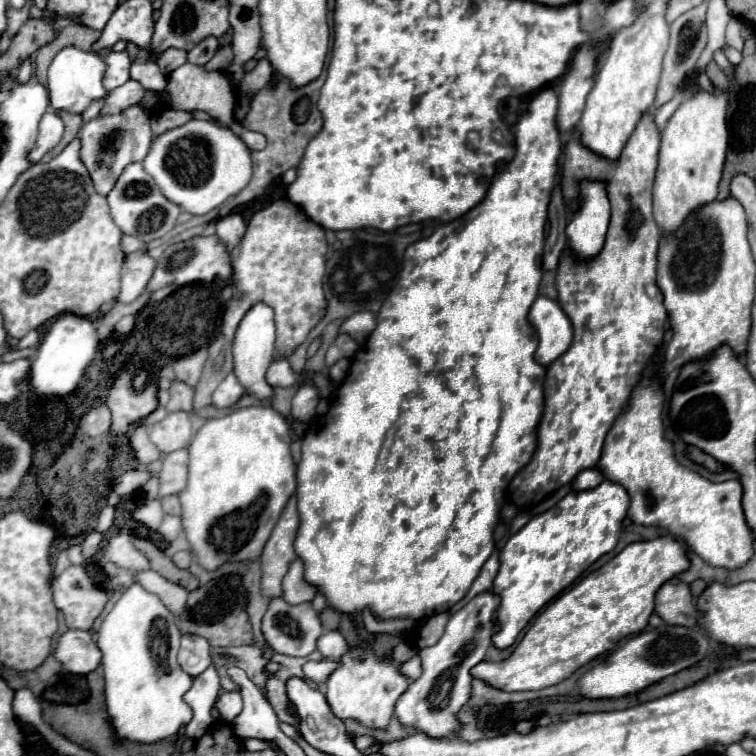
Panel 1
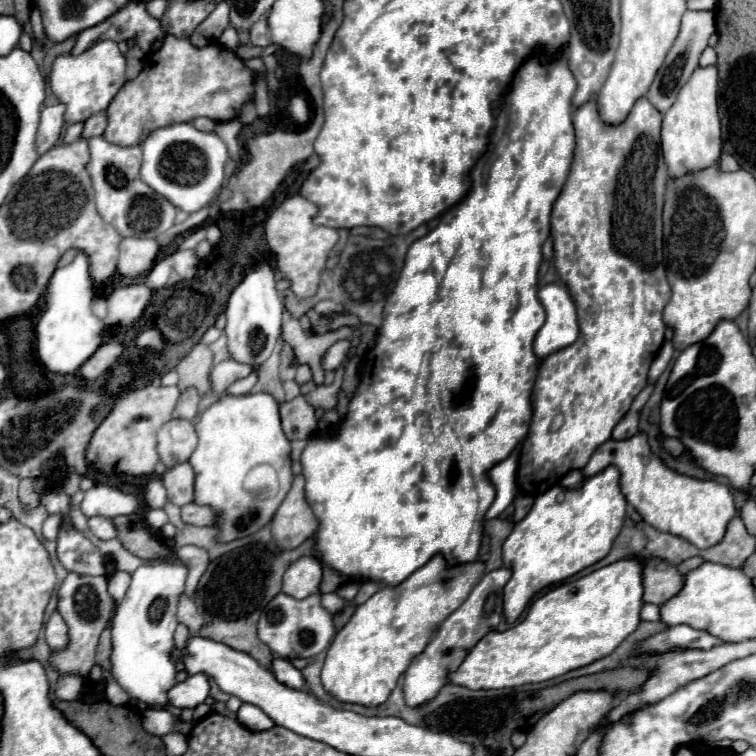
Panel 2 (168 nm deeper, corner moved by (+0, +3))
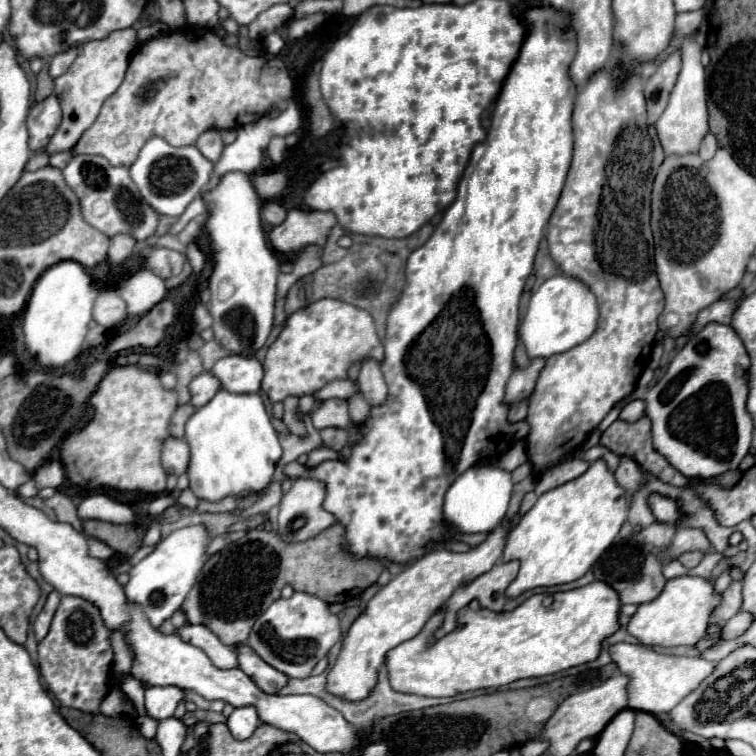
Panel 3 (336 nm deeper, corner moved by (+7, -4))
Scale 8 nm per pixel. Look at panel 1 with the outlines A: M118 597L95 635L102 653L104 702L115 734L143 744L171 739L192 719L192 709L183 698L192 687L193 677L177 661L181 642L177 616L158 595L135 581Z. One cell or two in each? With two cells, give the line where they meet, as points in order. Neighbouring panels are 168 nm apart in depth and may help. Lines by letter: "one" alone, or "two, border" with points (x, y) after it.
A: one

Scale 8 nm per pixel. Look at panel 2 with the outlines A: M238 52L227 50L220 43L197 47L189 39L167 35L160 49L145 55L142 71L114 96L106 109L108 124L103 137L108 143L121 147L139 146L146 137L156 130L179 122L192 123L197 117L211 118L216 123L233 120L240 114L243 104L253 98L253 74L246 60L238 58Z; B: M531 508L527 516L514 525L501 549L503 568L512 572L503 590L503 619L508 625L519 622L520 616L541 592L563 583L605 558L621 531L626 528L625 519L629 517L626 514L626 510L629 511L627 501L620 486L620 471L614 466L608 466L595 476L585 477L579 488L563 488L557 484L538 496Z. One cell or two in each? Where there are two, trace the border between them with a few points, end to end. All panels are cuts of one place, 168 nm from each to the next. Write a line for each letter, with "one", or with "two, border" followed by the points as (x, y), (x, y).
A: one
B: one

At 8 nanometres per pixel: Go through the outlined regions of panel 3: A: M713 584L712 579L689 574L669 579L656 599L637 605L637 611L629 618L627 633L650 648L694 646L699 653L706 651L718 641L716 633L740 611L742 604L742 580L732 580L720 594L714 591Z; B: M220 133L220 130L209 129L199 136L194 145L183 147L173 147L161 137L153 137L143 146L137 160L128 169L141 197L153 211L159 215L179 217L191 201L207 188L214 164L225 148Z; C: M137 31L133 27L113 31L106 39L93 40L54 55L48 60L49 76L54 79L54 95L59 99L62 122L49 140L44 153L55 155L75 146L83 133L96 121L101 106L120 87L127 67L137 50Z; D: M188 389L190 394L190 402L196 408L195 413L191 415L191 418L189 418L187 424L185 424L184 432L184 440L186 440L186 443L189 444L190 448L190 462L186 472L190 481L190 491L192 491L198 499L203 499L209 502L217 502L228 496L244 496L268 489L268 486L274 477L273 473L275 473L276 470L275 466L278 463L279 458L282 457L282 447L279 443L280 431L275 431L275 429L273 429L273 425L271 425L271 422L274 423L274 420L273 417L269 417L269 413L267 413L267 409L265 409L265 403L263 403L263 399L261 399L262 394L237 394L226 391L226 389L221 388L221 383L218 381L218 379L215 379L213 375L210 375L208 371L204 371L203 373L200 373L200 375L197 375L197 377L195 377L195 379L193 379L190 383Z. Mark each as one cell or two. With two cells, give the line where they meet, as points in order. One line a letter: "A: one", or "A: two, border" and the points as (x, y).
A: two, border (720, 593), (720, 600), (709, 615), (706, 635), (693, 645)
B: two, border (193, 145), (203, 155), (213, 164)
C: two, border (78, 48), (75, 58), (66, 71), (54, 79)
D: two, border (222, 388), (202, 406), (196, 408)

